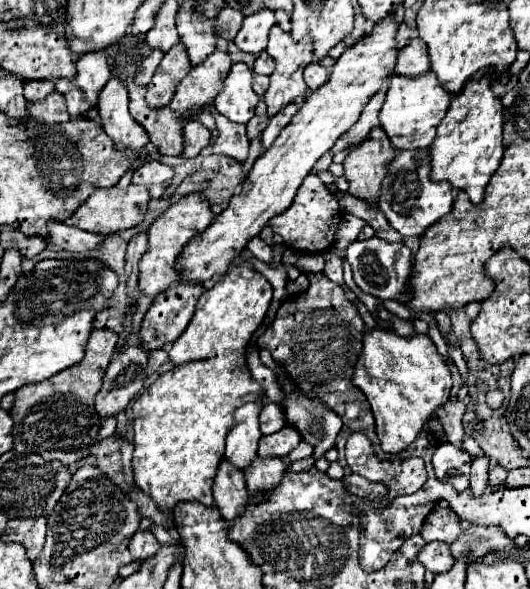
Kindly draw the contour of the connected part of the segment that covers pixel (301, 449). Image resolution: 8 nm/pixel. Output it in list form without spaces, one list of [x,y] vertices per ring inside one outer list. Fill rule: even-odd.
[[[301,441],[297,445],[297,449],[293,449],[293,453],[289,453],[289,461],[297,461],[297,459],[303,459],[303,457],[311,457],[313,455],[313,447],[305,441]]]

